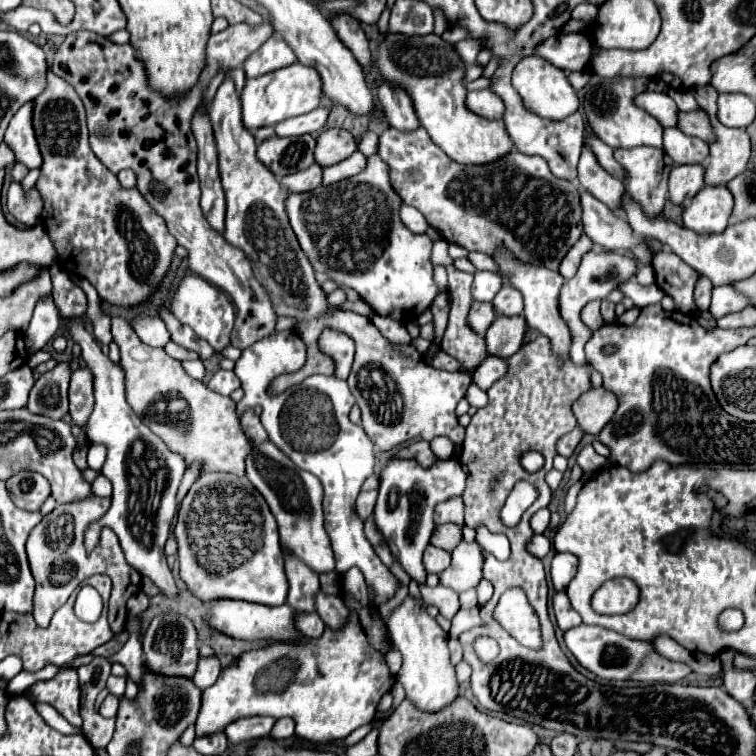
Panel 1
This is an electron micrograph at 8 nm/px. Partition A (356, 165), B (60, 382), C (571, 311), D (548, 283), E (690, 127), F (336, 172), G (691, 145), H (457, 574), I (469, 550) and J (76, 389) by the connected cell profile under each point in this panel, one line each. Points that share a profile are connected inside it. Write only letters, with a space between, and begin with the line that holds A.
A F
B
C
D
E
G
H I
J

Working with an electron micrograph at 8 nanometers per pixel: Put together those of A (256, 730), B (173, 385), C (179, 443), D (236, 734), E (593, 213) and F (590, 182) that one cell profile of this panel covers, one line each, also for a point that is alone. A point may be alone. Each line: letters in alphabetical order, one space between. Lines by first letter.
A D
B C
E
F

